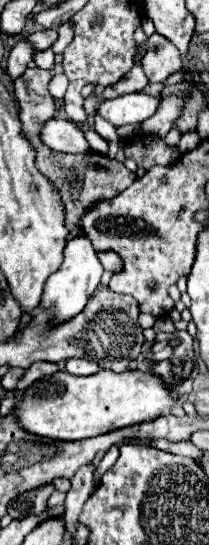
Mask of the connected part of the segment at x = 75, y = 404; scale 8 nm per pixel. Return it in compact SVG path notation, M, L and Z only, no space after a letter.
M100 370L94 376L72 376L56 372L24 390L24 400L16 406L18 422L32 434L54 440L84 440L118 428L152 422L180 402L180 394L164 386L160 378L140 370L122 374Z

